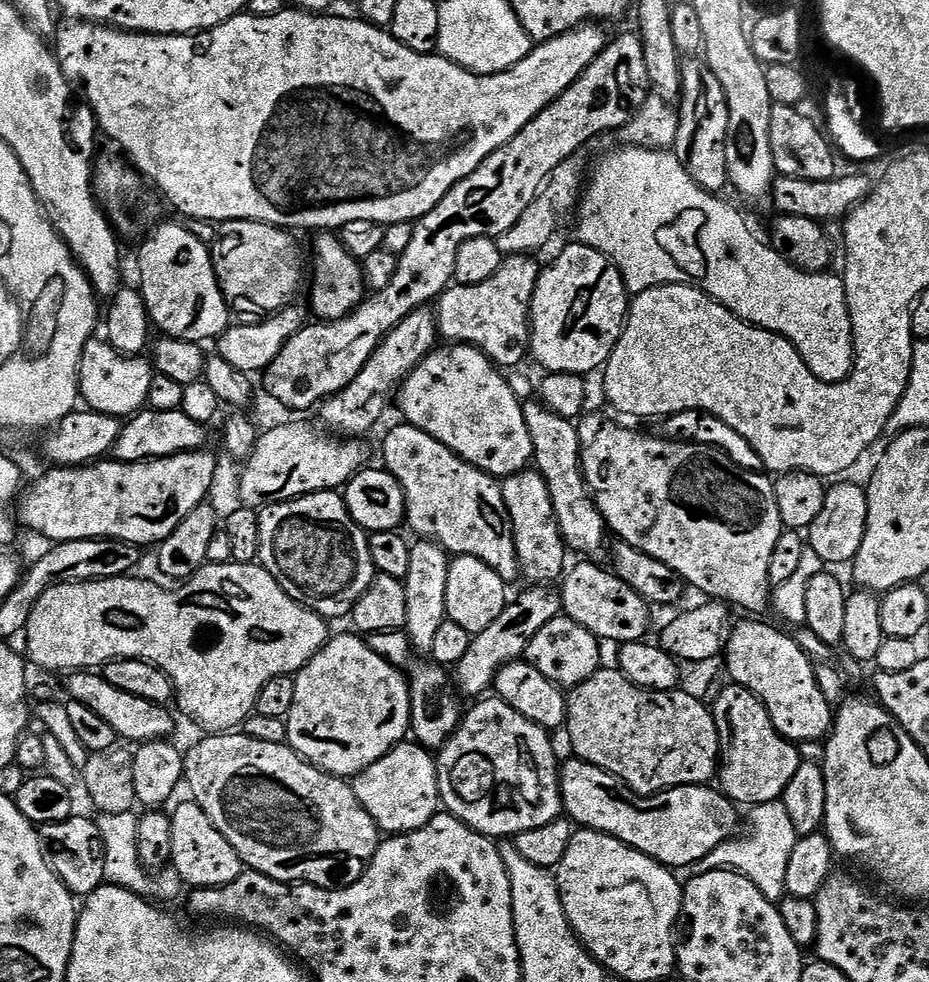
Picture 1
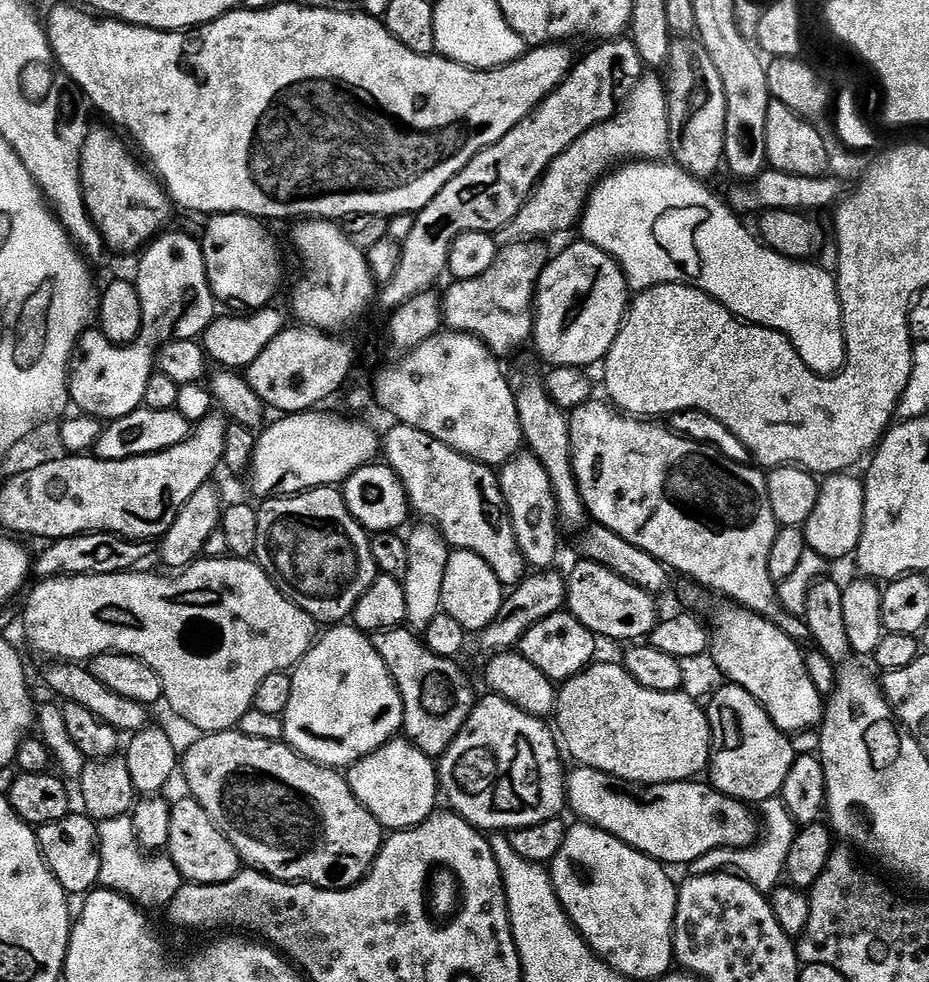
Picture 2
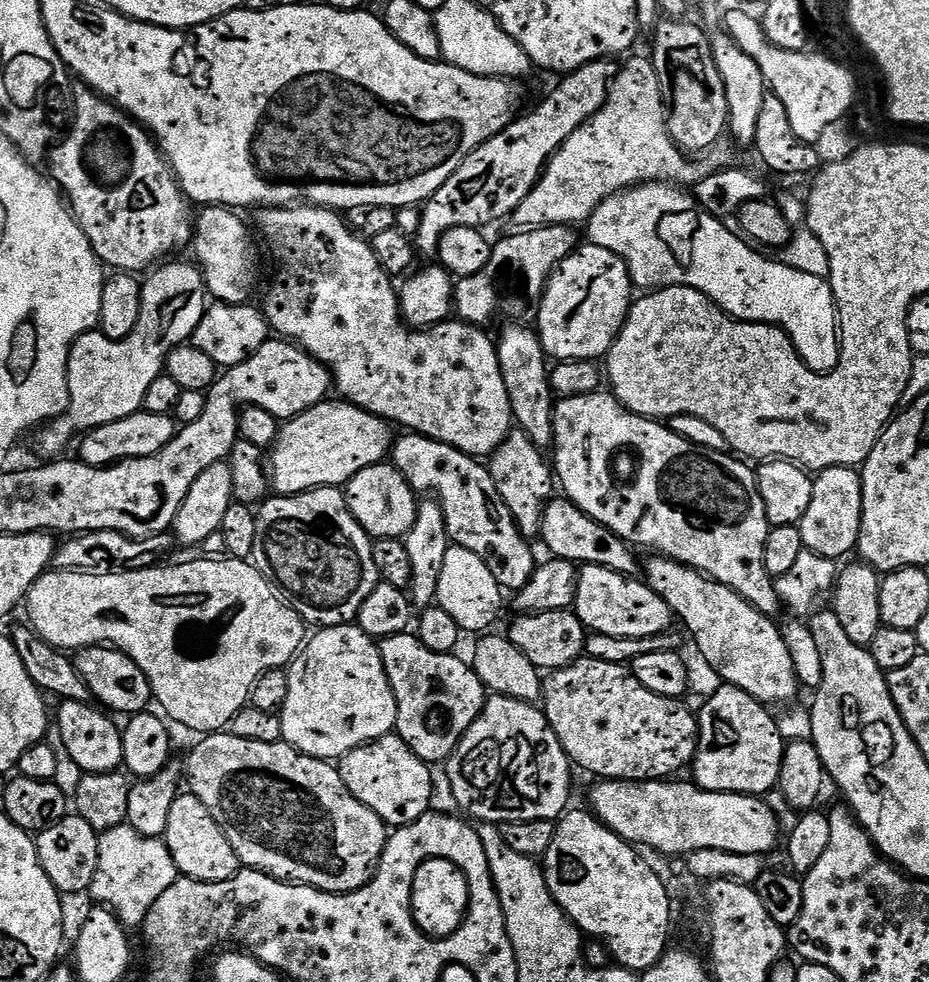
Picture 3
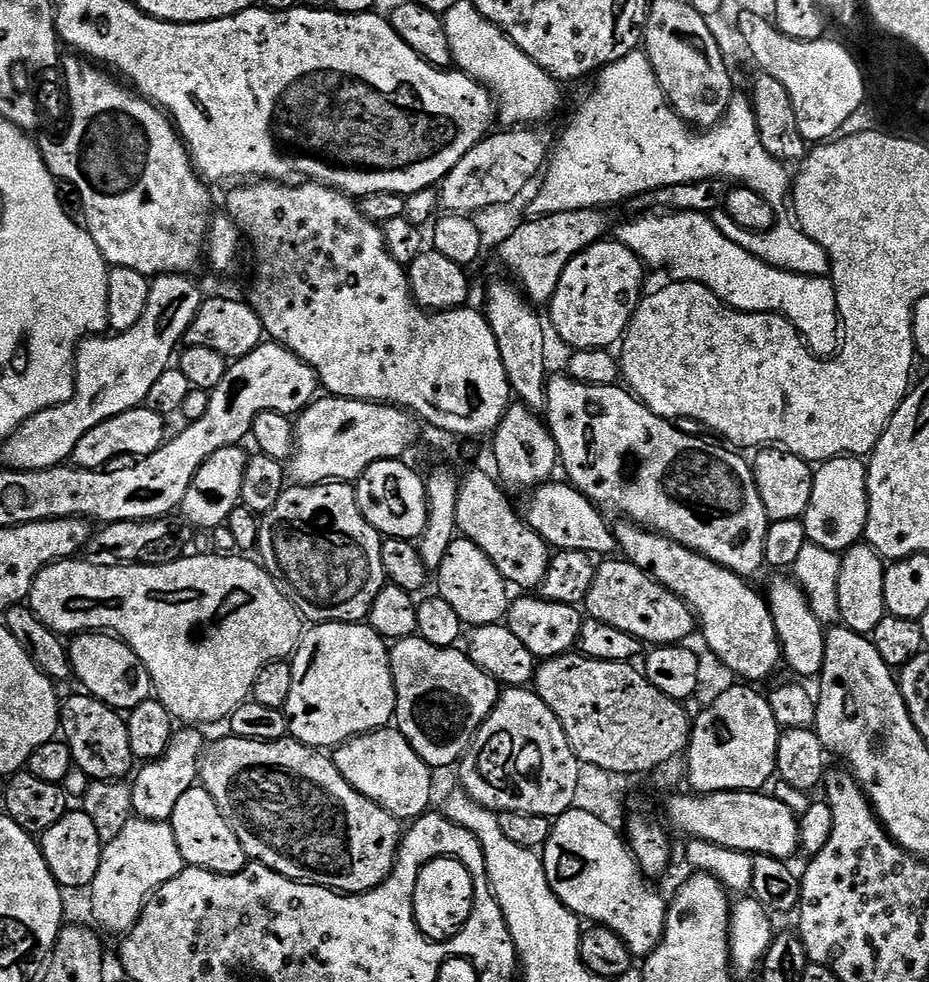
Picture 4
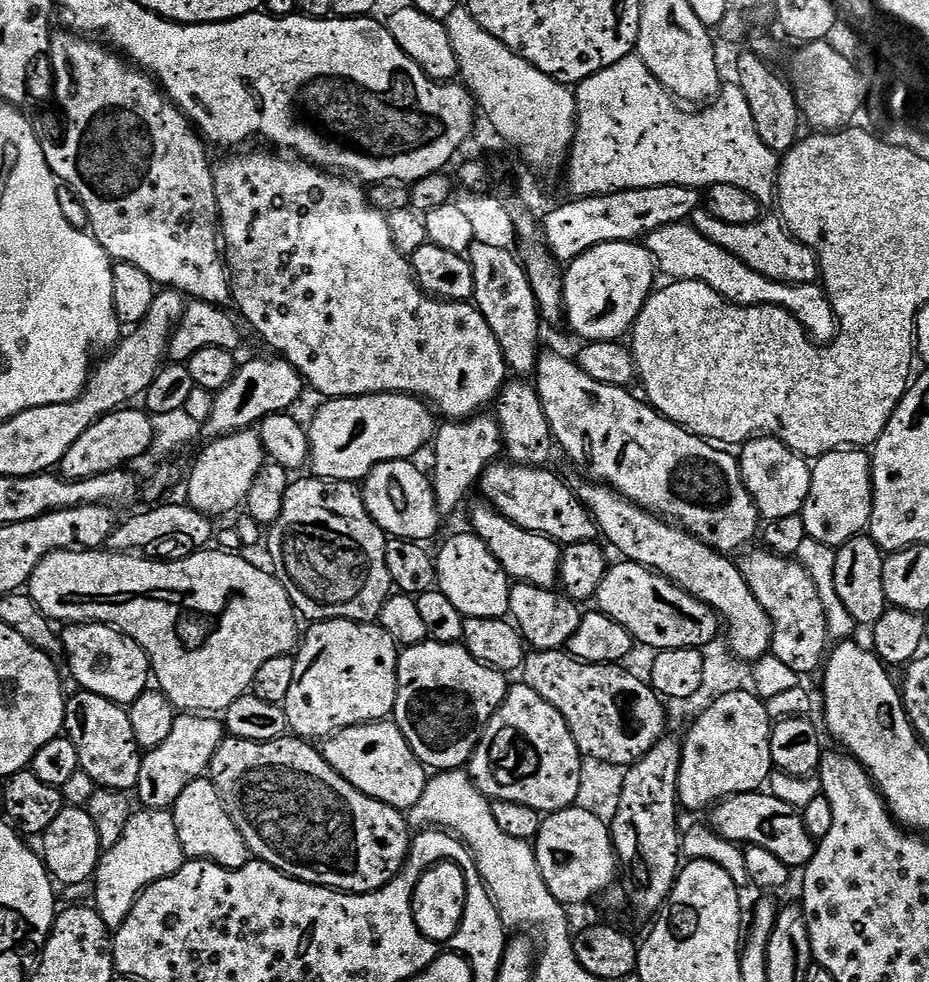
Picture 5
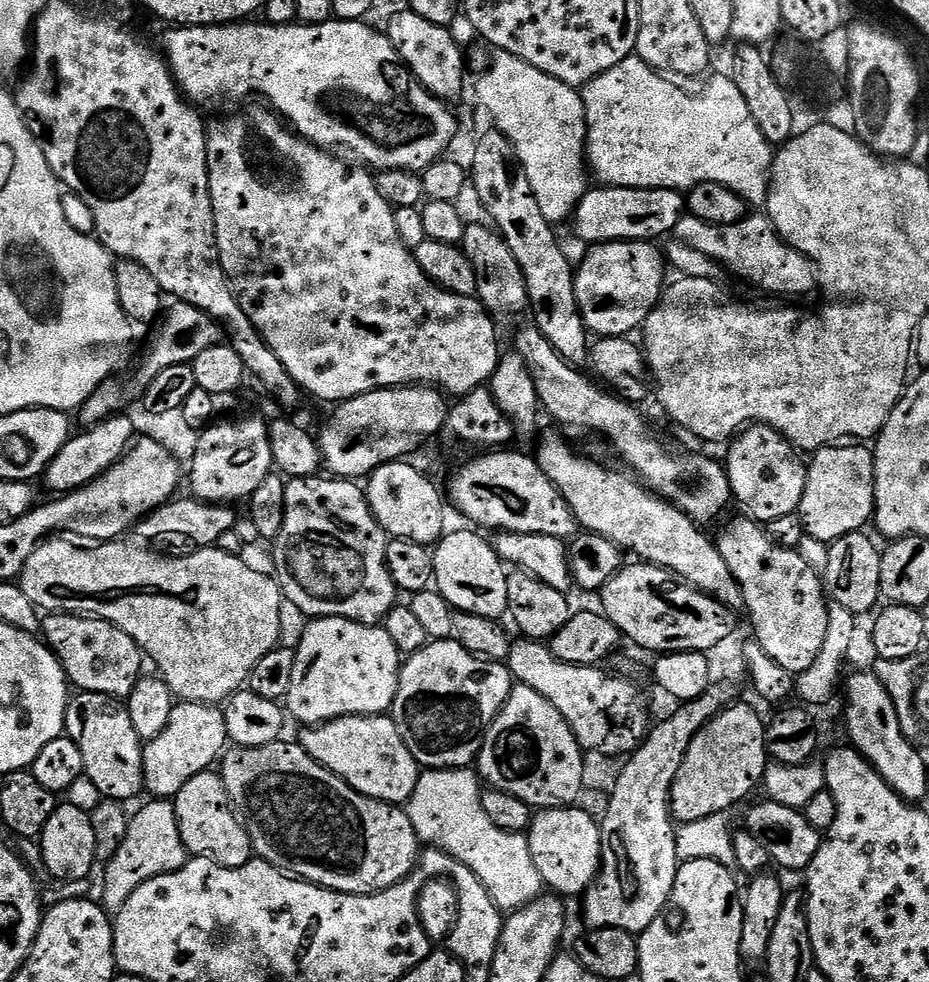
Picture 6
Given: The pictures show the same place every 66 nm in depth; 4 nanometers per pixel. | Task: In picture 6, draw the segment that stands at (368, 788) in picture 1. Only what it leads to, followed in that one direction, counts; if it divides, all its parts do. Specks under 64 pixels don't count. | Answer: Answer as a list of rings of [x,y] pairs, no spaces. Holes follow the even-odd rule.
[[[391,715],[343,716],[337,720],[328,720],[325,724],[305,727],[303,731],[304,733],[298,736],[298,743],[304,747],[306,754],[326,766],[326,770],[330,770],[335,776],[341,776],[354,791],[361,792],[372,800],[385,800],[387,804],[397,806],[407,805],[412,799],[422,768],[413,758],[412,751],[406,746]]]

